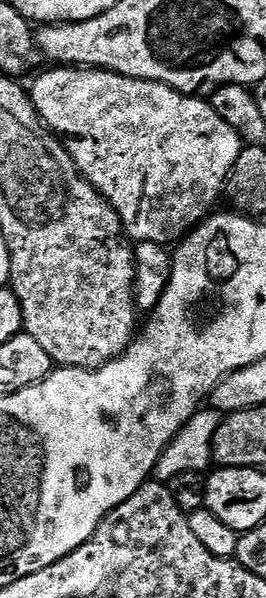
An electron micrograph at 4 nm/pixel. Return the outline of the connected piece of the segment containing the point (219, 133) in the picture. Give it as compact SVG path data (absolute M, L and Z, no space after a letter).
M55 65L50 69L52 71L40 70L34 76L34 79L36 78L35 84L29 87L31 104L37 109L40 119L47 124L47 130L52 131L54 135L58 135L62 139L63 147L73 157L80 175L84 179L88 179L107 198L109 205L113 205L113 209L119 214L119 219L123 223L126 238L134 241L136 244L155 242L171 245L194 231L203 222L208 212L212 210L210 207L218 201L219 195L221 199L221 192L226 188L228 179L231 178L233 165L237 161L239 154L243 152L245 144L233 129L233 125L225 125L225 121L221 121L221 117L217 117L217 113L206 98L194 95L182 95L177 89L173 89L164 83L149 81L148 79L125 77L112 71L97 71L81 67Z

